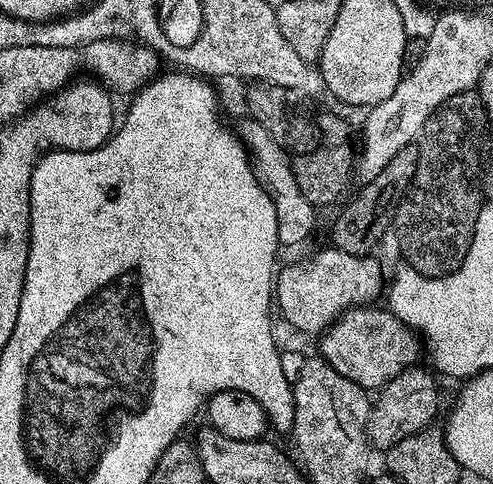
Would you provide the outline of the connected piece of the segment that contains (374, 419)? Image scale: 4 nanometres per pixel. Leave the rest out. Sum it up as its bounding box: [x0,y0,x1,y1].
[368,369,440,452]

